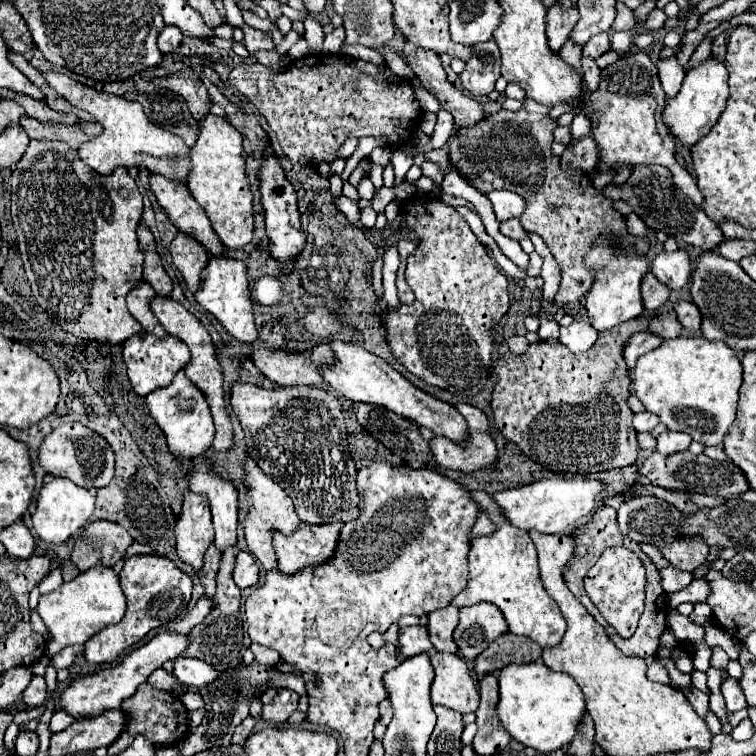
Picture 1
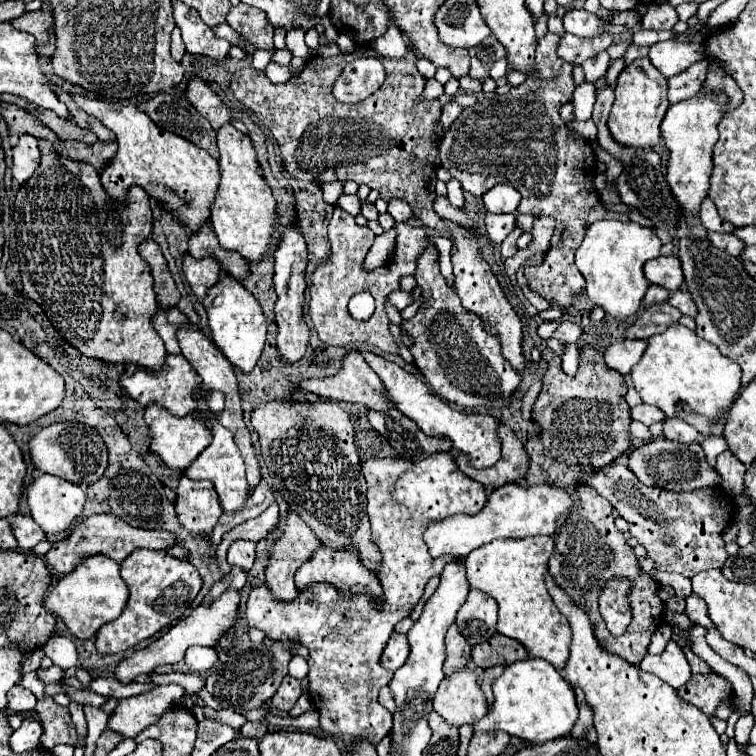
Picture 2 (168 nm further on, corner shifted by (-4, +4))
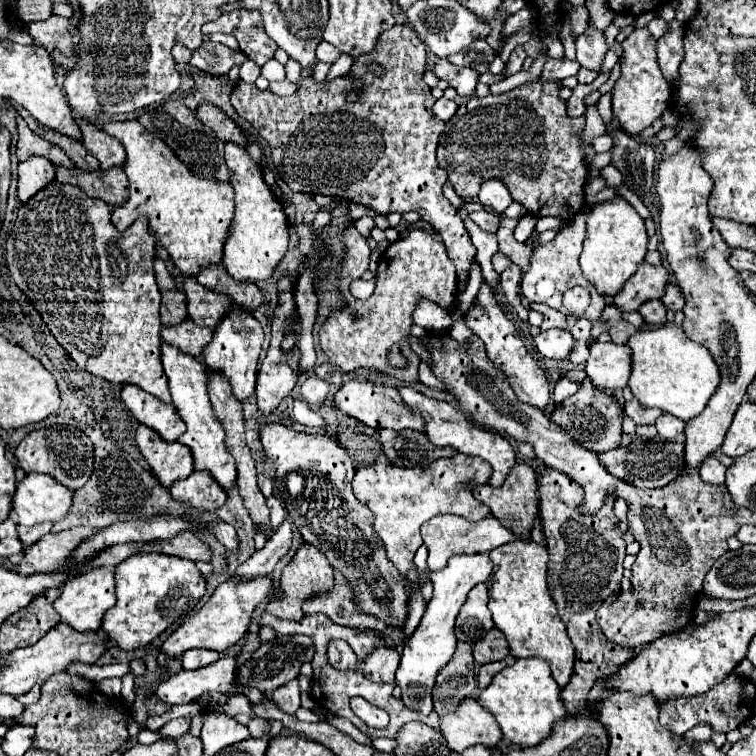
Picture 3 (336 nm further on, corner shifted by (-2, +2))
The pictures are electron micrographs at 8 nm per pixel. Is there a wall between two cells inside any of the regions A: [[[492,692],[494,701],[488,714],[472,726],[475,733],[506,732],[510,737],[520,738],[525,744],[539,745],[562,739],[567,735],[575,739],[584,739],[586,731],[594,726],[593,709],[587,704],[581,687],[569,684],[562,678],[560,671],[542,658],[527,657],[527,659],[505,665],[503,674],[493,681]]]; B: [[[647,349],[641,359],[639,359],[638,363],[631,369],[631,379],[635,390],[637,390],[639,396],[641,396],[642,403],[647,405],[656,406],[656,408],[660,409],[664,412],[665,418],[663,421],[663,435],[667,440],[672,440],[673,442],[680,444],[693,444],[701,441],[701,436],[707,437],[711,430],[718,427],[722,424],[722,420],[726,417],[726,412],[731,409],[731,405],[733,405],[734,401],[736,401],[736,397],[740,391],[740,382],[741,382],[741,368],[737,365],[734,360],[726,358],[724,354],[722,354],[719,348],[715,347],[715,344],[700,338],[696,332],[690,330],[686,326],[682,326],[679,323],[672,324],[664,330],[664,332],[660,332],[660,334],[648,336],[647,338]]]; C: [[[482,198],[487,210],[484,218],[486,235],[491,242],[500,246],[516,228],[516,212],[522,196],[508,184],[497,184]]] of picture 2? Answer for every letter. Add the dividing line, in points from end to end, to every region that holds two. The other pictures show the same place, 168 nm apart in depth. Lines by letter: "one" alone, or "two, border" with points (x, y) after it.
A: two, border (572, 685), (578, 713), (570, 729), (570, 734)
B: two, border (665, 417), (675, 416), (684, 419), (701, 435)
C: two, border (487, 211), (493, 213), (515, 213)

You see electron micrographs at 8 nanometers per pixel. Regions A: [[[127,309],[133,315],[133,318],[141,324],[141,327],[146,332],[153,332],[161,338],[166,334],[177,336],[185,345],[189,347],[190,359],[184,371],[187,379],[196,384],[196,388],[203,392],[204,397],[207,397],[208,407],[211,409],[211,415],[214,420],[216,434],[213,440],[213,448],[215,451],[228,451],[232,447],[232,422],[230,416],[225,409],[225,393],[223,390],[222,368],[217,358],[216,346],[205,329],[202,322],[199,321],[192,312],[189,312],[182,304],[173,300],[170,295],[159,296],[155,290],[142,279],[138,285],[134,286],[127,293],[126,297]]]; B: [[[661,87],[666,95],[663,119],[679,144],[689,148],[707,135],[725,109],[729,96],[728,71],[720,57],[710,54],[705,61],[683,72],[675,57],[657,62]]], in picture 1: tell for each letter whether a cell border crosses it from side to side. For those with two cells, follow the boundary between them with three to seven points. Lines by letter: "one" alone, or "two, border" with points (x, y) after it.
A: two, border (156, 294), (149, 301), (149, 307), (166, 333)
B: two, border (684, 72), (678, 92), (673, 97), (666, 99)

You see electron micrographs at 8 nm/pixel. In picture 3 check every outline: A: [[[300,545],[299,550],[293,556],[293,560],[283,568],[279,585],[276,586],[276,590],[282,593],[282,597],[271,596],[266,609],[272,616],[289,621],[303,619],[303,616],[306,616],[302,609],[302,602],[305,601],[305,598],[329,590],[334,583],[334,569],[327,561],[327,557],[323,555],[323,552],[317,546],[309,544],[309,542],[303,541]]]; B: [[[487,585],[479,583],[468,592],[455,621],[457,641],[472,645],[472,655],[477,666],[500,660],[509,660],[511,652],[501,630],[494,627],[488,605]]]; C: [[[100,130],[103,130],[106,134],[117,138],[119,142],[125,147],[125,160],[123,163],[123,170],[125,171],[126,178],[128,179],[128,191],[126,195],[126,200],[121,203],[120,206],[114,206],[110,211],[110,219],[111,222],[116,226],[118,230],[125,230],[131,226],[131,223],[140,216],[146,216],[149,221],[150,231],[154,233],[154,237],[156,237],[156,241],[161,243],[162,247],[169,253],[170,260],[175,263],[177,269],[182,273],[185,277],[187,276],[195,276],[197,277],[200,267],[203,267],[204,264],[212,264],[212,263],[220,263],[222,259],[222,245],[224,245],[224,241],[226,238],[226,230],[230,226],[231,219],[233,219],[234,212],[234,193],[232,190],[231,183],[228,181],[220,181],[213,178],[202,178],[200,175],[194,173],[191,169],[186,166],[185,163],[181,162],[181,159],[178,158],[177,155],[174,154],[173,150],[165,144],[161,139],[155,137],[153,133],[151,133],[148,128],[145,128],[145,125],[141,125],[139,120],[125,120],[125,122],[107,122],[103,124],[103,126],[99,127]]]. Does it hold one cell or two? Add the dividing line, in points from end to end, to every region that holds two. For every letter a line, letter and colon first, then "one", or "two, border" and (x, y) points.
A: one
B: two, border (494, 627), (482, 637), (471, 644)
C: one

